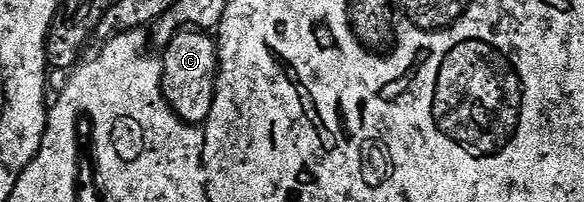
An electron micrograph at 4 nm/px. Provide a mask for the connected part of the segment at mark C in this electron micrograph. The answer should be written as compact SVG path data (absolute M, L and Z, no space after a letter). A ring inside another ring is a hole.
M187 28L164 47L162 95L183 122L205 123L214 103L214 83L218 81L218 44L207 31Z

